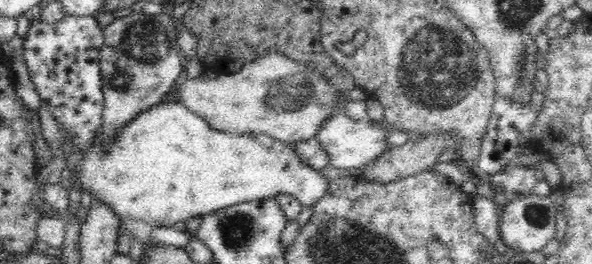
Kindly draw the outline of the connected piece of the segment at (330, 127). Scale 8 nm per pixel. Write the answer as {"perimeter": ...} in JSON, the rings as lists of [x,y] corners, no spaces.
{"perimeter":[[[345,112],[334,114],[325,121],[319,136],[325,150],[331,154],[331,165],[335,168],[361,169],[371,163],[375,163],[379,157],[383,157],[391,145],[389,145],[389,130],[385,124],[373,122],[367,117],[363,119],[351,119]]]}

